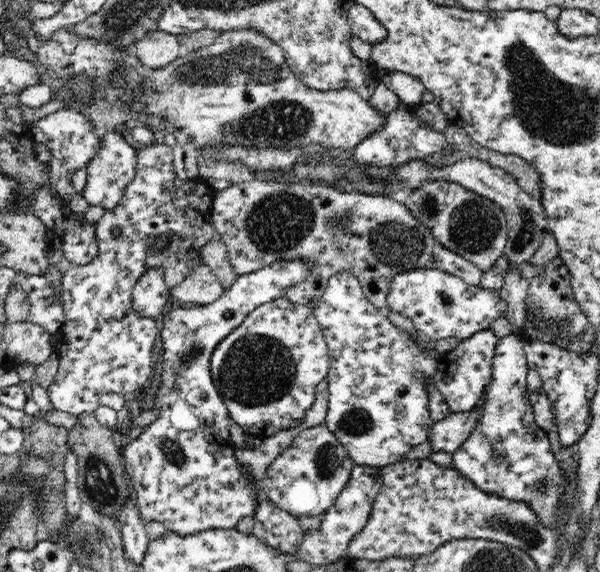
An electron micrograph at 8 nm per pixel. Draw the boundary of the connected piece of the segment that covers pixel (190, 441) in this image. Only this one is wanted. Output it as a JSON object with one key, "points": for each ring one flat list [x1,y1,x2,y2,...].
{"points":[[298,259,280,260,259,271,240,275,223,297,209,305,191,305,191,309,183,309,183,305,179,305,179,309,163,316,163,327,159,331,163,341,163,373,153,405,159,417,145,425,141,435,121,449,121,455,126,461,125,471,136,491,138,511,146,523,163,523,165,530,188,536,209,529,233,529,244,517,253,518,256,515,259,488,256,483,250,483,246,469,235,456,232,435,229,433,232,419,213,382,209,359,217,345,237,329,249,313,260,304,285,296,285,287,299,283,311,268,308,263]]}

